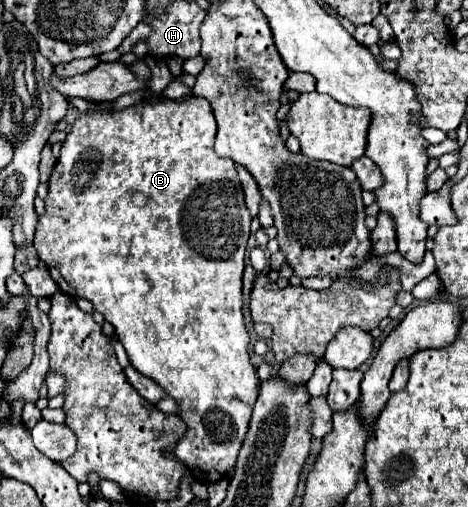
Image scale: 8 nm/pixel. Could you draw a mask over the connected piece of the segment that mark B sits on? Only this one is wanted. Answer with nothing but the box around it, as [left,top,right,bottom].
[34,96,258,484]

